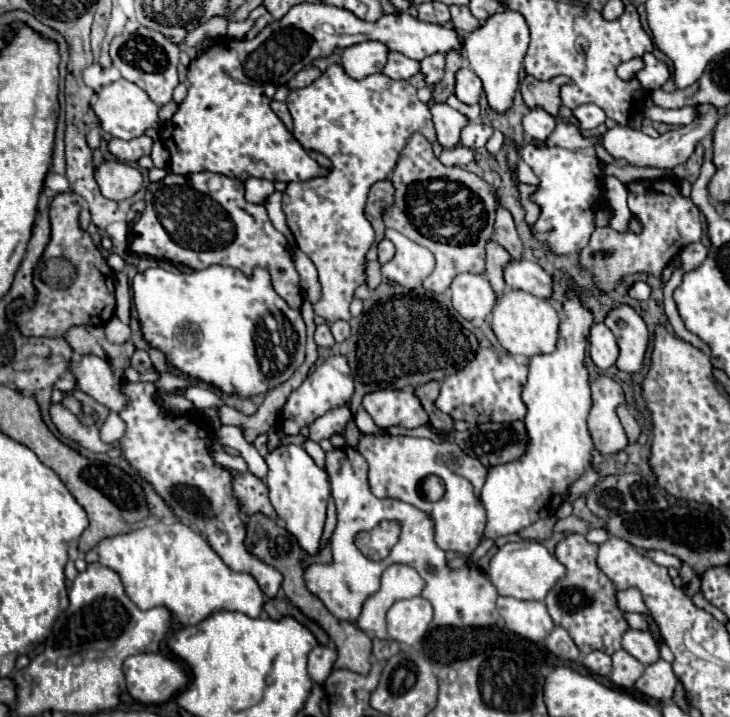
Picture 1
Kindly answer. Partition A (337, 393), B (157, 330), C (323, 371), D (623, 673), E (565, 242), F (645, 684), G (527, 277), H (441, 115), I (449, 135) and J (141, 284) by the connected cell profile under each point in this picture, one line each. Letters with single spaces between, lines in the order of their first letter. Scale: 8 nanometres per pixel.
A C
B J
D
E
F
G
H I

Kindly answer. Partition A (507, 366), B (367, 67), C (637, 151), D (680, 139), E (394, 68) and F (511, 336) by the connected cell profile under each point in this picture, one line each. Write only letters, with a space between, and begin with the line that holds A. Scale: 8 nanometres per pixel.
A
B
C D
E
F

